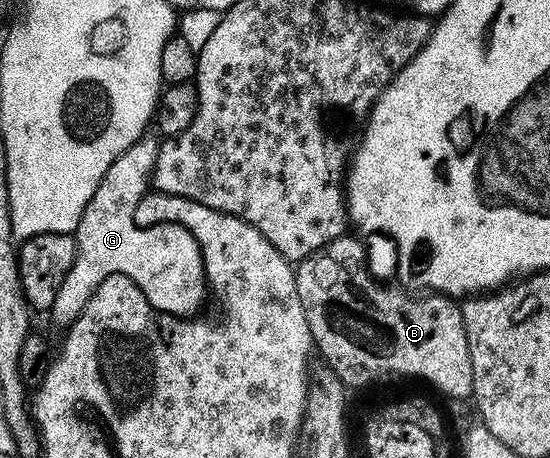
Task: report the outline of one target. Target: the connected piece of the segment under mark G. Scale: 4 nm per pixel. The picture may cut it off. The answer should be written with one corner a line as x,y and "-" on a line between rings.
151,135
139,137
114,163
110,163
110,171
102,175
102,183
98,183
98,191
90,195
90,203
86,203
86,211
82,211
82,219
78,219
78,227
74,234
76,238
76,254
74,255
74,267
66,271
66,279
62,279
62,287
58,287
58,295
54,299
50,316
56,325
67,327
73,325
82,315
86,303
98,291
98,287
108,277
119,273
126,279
133,281
146,295
146,299
152,304
157,313
167,315
169,318
191,318
191,313
196,313
204,305
204,300
210,297
208,276
204,270
204,260
198,239
186,227
181,225
139,225
134,223
134,211
144,194
149,192
152,172
158,159
160,141

